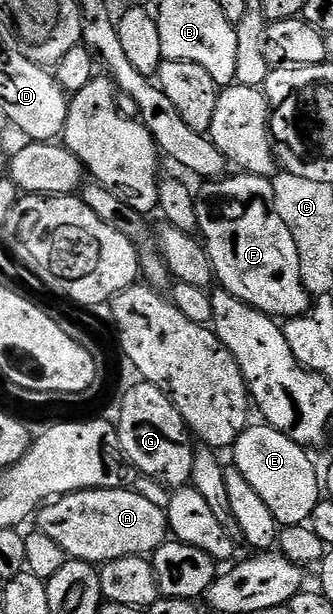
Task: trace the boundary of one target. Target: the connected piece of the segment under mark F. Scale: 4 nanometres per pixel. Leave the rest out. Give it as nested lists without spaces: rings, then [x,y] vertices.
[[[241,171],[233,175],[207,180],[194,198],[197,232],[210,256],[217,284],[275,319],[300,317],[310,309],[312,297],[301,283],[296,240],[274,210],[272,180]]]

